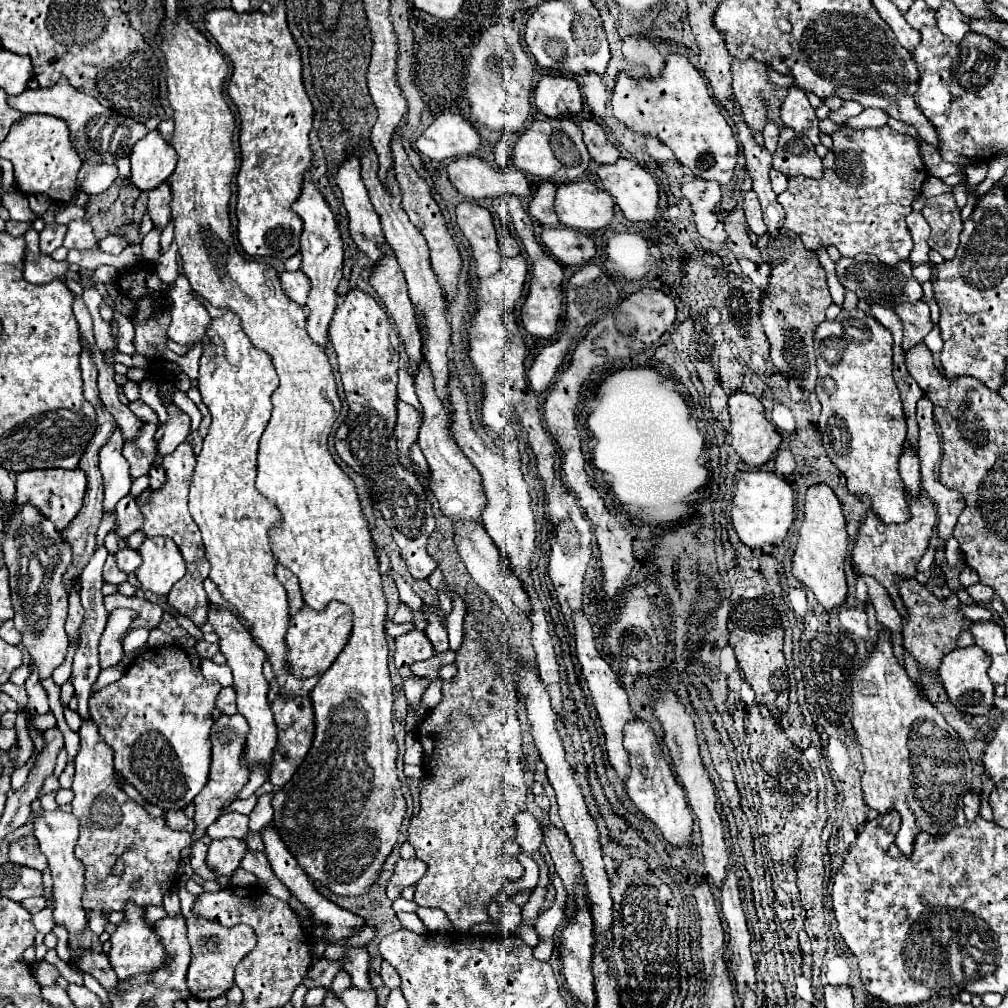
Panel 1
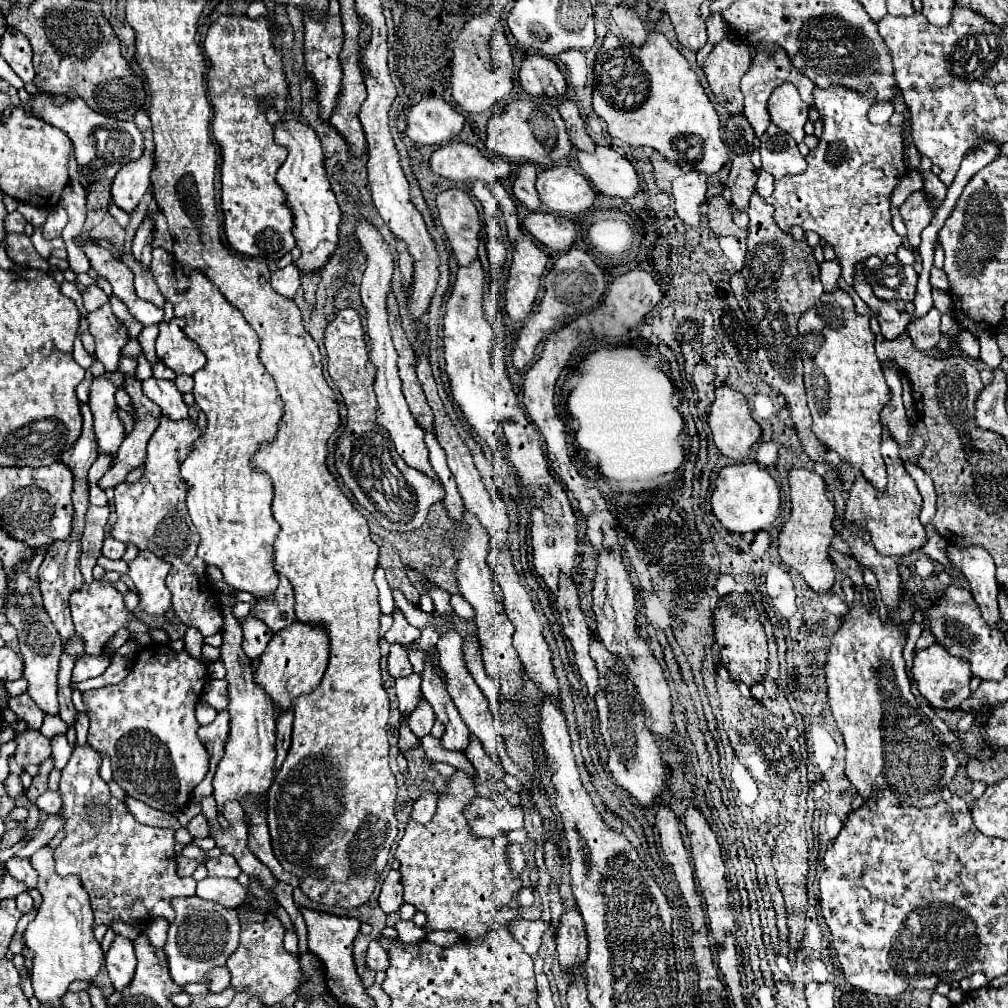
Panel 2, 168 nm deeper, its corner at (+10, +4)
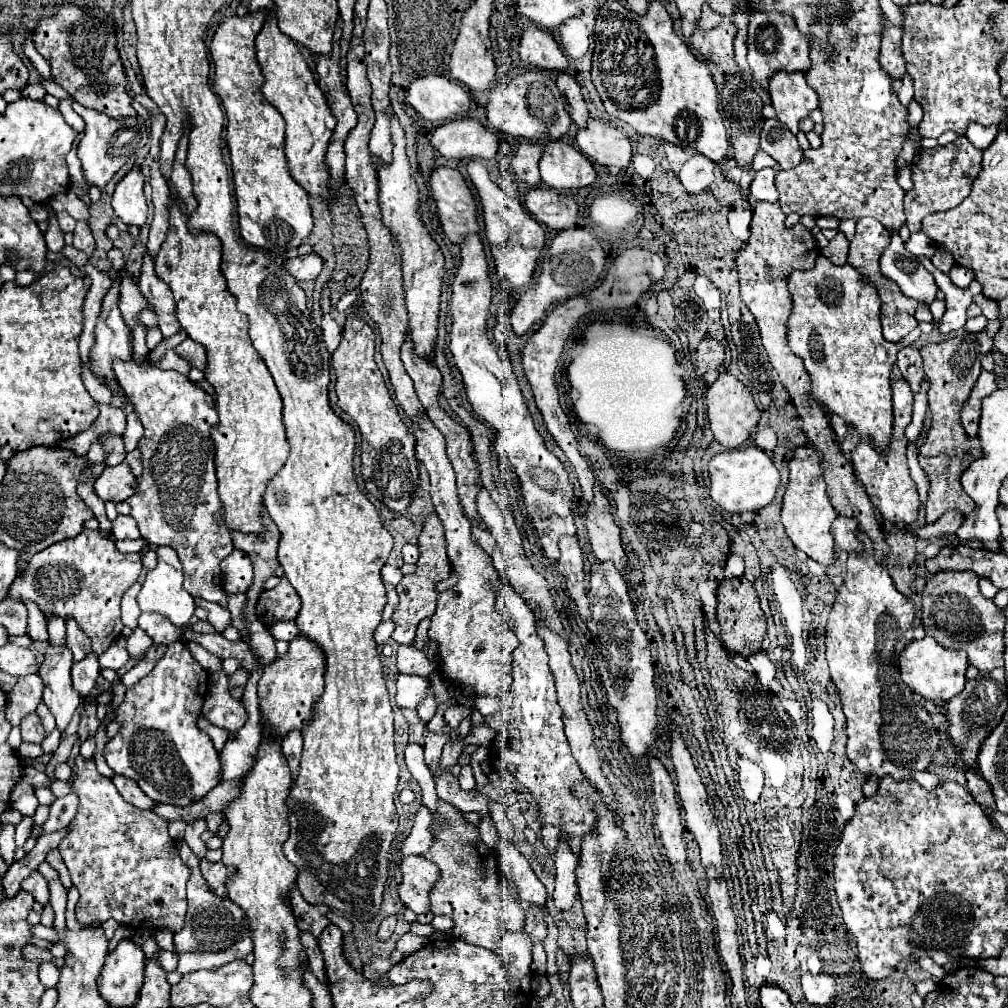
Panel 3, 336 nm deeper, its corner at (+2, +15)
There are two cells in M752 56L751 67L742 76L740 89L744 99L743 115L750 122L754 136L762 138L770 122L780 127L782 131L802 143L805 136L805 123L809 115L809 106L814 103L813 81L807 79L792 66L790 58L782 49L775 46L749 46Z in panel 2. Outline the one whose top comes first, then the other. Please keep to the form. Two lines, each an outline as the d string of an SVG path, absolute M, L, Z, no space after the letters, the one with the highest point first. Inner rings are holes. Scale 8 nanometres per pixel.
M749 46L749 51L752 56L751 67L746 75L742 76L740 89L744 99L743 115L750 122L754 136L757 139L762 138L762 134L766 132L770 126L771 117L768 112L768 98L772 94L775 87L779 87L782 83L793 83L801 92L801 99L809 106L814 103L814 85L813 81L807 79L802 73L798 72L792 66L790 58L782 49L775 46Z
M793 83L775 87L768 98L767 107L774 125L790 134L797 144L804 141L809 105L801 99L801 92Z

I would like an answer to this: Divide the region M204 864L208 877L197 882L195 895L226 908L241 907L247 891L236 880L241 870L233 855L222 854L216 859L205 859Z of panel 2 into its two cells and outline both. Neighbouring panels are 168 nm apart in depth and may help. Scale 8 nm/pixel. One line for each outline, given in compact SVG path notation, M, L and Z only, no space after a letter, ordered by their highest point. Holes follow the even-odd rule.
M222 854L216 859L205 859L204 864L210 877L236 879L241 873L238 862L233 855L229 854Z
M208 876L197 882L195 895L226 908L237 908L246 899L247 891L236 879Z

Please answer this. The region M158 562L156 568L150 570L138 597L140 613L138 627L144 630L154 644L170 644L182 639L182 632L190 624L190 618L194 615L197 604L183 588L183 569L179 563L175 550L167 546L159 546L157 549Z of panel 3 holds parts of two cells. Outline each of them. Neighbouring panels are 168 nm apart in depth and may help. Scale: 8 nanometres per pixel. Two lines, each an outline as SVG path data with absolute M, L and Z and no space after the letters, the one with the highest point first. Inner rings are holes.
M159 546L157 549L158 562L156 568L150 570L146 576L144 584L138 597L140 610L146 612L156 612L164 616L176 626L176 628L185 628L190 624L190 618L194 615L197 604L195 597L192 597L183 588L183 569L182 563L179 563L175 550L167 546Z
M156 612L140 613L138 618L138 627L144 630L154 644L170 644L182 639L182 632L185 628L176 628L170 620L160 616Z

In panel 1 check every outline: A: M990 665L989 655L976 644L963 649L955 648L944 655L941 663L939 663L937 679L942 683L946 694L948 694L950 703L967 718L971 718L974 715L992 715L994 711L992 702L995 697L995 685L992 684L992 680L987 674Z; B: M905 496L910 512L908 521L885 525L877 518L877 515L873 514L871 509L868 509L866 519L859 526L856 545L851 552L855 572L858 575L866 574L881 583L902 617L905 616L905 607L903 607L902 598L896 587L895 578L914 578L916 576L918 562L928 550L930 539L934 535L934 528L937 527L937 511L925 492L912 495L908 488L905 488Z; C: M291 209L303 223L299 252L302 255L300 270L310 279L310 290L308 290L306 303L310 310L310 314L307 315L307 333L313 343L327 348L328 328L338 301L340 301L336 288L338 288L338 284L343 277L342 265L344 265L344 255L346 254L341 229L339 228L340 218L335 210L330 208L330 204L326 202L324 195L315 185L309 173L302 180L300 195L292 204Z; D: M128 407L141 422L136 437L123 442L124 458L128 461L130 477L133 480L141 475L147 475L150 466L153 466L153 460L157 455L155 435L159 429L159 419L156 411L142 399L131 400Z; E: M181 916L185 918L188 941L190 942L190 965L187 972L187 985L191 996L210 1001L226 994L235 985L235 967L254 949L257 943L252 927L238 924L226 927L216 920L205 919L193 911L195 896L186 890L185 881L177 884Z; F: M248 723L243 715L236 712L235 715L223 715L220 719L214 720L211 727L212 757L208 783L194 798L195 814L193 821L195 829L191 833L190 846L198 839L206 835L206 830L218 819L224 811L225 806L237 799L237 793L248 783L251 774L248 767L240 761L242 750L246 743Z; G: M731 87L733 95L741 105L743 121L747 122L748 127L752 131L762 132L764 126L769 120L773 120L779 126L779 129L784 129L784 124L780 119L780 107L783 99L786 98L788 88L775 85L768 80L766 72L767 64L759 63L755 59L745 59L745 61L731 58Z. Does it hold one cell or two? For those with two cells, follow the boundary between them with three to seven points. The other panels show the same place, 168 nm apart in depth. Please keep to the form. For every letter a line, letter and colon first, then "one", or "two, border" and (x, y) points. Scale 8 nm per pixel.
A: one
B: one
C: one
D: one
E: one
F: one
G: one

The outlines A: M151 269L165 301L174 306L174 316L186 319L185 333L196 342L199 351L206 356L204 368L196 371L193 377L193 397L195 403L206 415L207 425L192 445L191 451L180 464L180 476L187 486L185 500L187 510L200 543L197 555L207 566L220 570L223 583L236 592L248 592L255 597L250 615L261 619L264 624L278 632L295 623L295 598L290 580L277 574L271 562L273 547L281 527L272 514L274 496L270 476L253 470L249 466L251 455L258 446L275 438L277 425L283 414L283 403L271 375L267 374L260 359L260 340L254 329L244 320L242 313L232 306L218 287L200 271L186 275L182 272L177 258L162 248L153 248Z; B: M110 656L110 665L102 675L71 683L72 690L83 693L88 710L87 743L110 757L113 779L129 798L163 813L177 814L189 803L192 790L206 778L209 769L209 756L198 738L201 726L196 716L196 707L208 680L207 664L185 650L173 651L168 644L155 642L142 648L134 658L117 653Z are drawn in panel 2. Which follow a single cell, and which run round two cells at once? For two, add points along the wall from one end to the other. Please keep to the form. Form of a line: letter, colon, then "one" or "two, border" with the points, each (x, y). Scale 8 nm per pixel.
A: two, border (278, 574), (278, 584), (271, 597), (254, 601)
B: two, border (133, 658), (130, 669), (123, 679), (113, 684), (88, 689), (83, 693)

